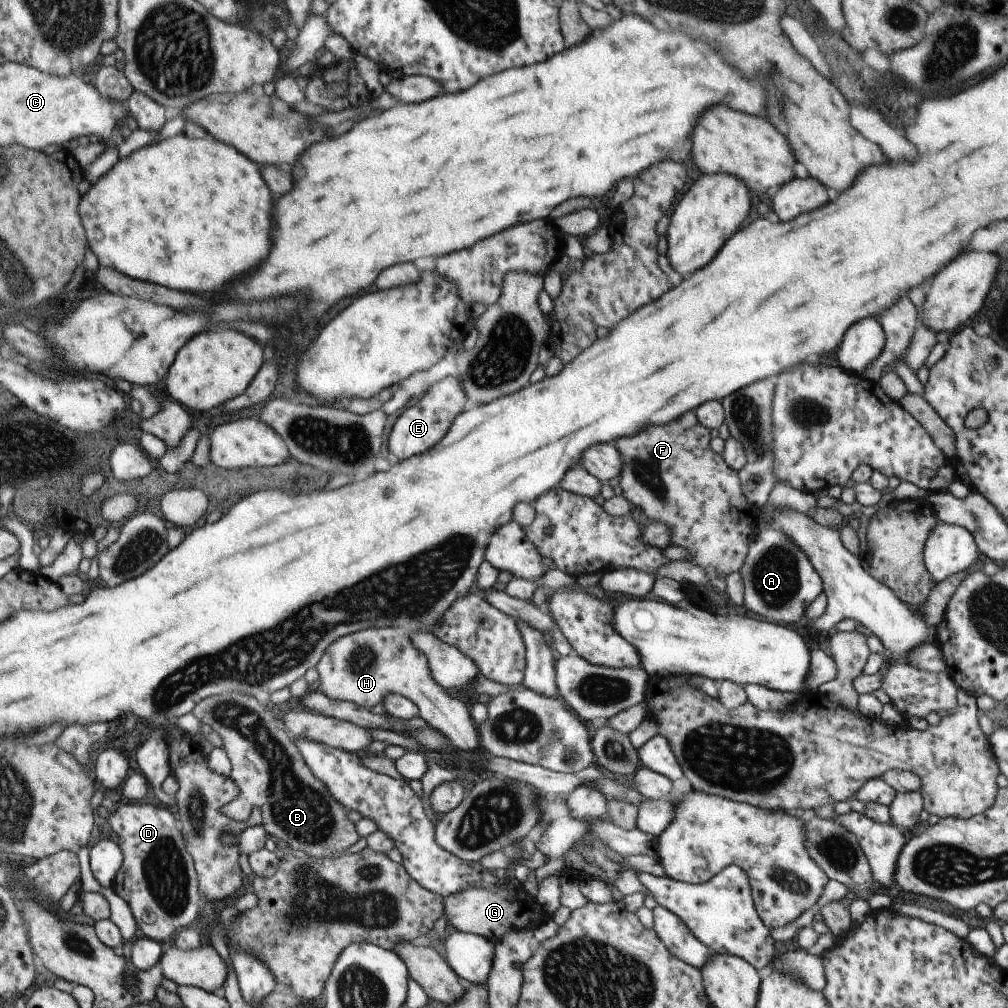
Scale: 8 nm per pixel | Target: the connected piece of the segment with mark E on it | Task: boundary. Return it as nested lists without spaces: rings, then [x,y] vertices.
[[[454,375],[447,376],[443,380],[435,382],[427,392],[417,400],[415,405],[409,406],[403,410],[403,414],[395,420],[395,424],[389,432],[389,453],[397,460],[405,460],[409,456],[417,456],[425,450],[429,450],[433,444],[437,444],[445,432],[449,430],[449,426],[453,424],[455,416],[463,411],[467,399],[465,392],[459,384],[459,380]]]

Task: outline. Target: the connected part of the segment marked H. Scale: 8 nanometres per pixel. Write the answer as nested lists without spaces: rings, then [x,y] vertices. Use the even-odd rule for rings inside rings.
[[[367,628],[337,638],[325,648],[315,666],[318,678],[317,692],[338,703],[351,703],[369,709],[393,692],[401,694],[418,709],[418,716],[430,728],[441,732],[464,755],[479,754],[479,740],[475,723],[459,698],[451,697],[433,680],[425,656],[409,642],[405,631],[384,628]]]

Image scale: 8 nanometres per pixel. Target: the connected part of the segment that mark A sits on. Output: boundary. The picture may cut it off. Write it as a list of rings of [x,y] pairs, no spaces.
[[[761,530],[755,534],[738,572],[744,587],[741,609],[753,612],[772,624],[805,622],[803,611],[822,591],[821,580],[807,561],[805,552],[781,530]]]

